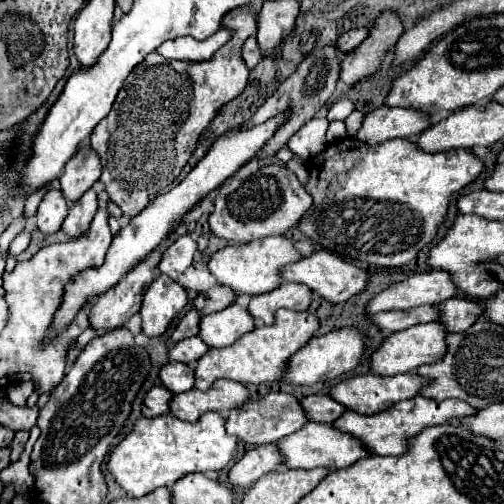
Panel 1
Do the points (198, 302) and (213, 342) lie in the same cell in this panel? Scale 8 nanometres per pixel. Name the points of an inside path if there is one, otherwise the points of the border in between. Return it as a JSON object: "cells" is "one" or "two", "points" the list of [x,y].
{"cells":"two","points":[[201,315],[213,314],[219,312],[220,310],[227,309],[229,305],[232,305],[235,301],[239,300]]}

